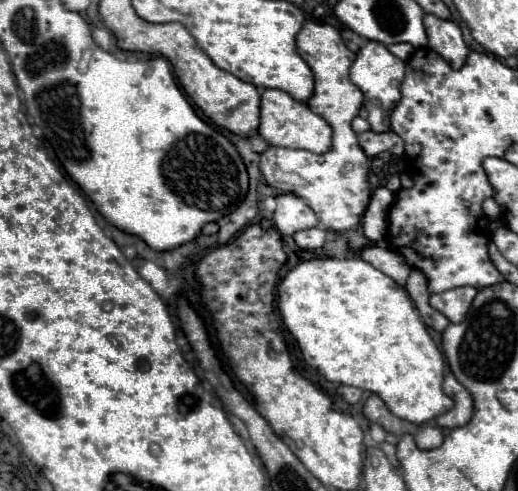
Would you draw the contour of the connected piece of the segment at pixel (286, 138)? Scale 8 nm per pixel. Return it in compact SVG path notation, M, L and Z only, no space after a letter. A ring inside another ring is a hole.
M265 89L261 95L261 125L259 135L275 147L287 147L287 149L307 149L317 155L331 149L331 127L329 123L315 115L305 103L299 103L291 99L285 91L279 89Z

